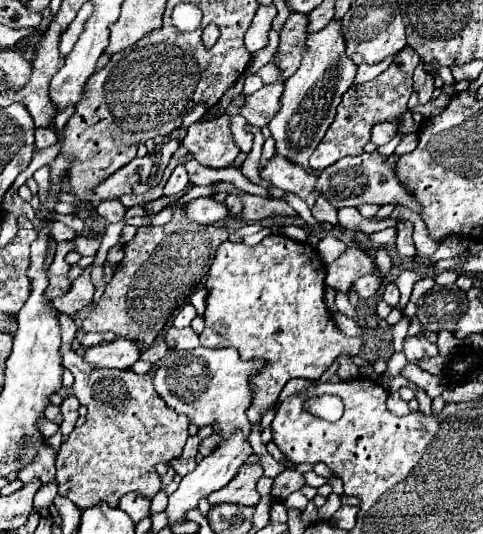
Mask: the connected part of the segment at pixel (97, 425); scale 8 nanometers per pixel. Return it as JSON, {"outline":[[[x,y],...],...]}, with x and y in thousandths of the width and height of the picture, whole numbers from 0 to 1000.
{"outline":[[[124,588],[124,614],[128,614],[128,685],[153,700],[153,742],[166,757],[178,757],[182,775],[178,790],[149,805],[137,828],[128,828],[120,861],[116,861],[116,899],[120,921],[141,929],[166,955],[199,948],[203,940],[219,940],[228,951],[240,951],[248,933],[273,918],[315,933],[331,918],[331,895],[319,880],[319,869],[348,865],[377,850],[377,839],[389,820],[389,783],[352,768],[327,734],[315,723],[315,700],[277,700],[273,693],[236,693],[236,689],[195,689],[170,674],[157,659],[149,659],[145,644],[157,625],[157,607],[145,592]]]}

